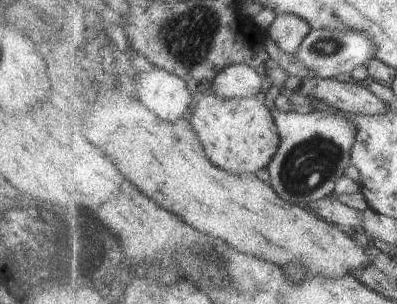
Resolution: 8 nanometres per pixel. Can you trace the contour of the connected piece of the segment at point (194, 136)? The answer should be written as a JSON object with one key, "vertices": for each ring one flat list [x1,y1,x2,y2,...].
{"vertices":[[109,92,108,95,99,97,100,94,92,93,92,100,98,99,98,101,96,105,90,107,86,115,86,119,92,117,96,121,92,123,98,135,94,137,96,139,94,145,98,145,110,159,114,159,118,169,142,193,146,193,146,196,155,203,160,203,160,206,164,205,168,211,186,219,186,223,190,223,192,227,230,243,238,251,264,258,278,266,284,267,288,263,299,261,306,267,307,275,310,277,320,276,320,273,324,276,343,276,353,273,354,270,364,269,370,264,371,259,364,244,359,244,359,241,355,240,355,235,349,231,338,225,326,223,310,208,302,208,284,201,271,185,258,179,255,174,236,174,214,165,206,154,205,145,190,119,182,117,175,122,170,122,150,112,136,96,124,97,124,95]]}

